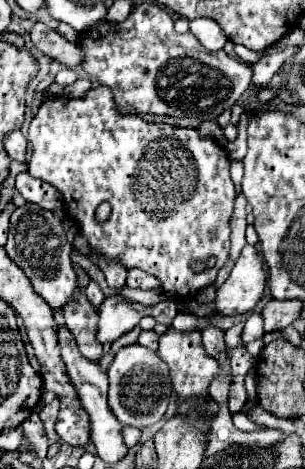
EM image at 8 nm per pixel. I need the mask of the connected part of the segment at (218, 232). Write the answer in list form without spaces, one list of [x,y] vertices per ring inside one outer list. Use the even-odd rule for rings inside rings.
[[[99,85],[91,91],[87,91],[85,97],[79,97],[79,99],[67,99],[67,97],[49,97],[45,99],[45,103],[41,105],[39,113],[33,117],[31,121],[31,127],[29,127],[29,141],[33,145],[33,155],[29,159],[29,175],[35,177],[35,179],[41,179],[41,181],[47,181],[49,185],[53,185],[61,197],[63,197],[63,203],[65,203],[65,211],[67,215],[79,225],[81,233],[89,239],[89,245],[93,245],[93,249],[97,249],[97,253],[101,253],[103,257],[109,257],[109,259],[117,259],[121,261],[127,269],[129,267],[139,267],[141,271],[145,273],[151,273],[155,275],[161,283],[163,283],[163,291],[169,291],[169,293],[175,293],[177,297],[193,297],[197,291],[209,287],[215,283],[215,277],[217,277],[217,271],[227,263],[229,259],[229,221],[231,221],[231,213],[233,213],[233,203],[235,203],[235,185],[229,177],[229,157],[227,157],[227,151],[223,149],[223,145],[219,145],[215,139],[211,137],[203,137],[199,135],[197,129],[191,129],[191,127],[173,127],[169,123],[147,123],[143,121],[139,115],[135,113],[121,113],[115,109],[113,105],[113,93]],[[107,201],[111,205],[111,215],[107,221],[103,223],[97,223],[97,217],[95,217],[95,211],[97,207]],[[209,257],[215,257],[215,267],[207,269],[205,273],[193,273],[191,271],[191,261],[199,261],[199,259],[209,259]]]

